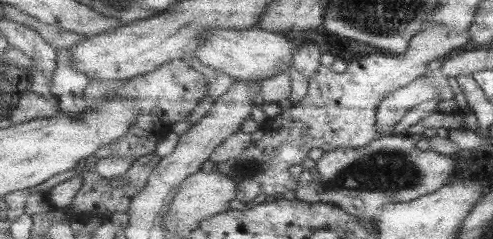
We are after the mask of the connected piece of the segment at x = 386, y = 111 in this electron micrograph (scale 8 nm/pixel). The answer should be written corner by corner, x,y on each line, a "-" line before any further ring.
427,76
420,77
417,81
398,89
379,104
379,131
393,129
413,107
437,99
439,92
440,89

